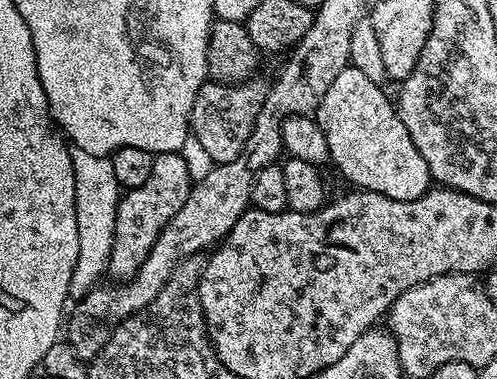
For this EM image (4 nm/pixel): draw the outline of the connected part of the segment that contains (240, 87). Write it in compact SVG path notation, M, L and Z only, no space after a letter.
M252 77L242 83L217 83L208 81L197 89L197 97L191 110L190 134L201 141L201 146L209 153L214 164L233 161L241 153L249 133L261 113L261 105L267 96L268 80Z

